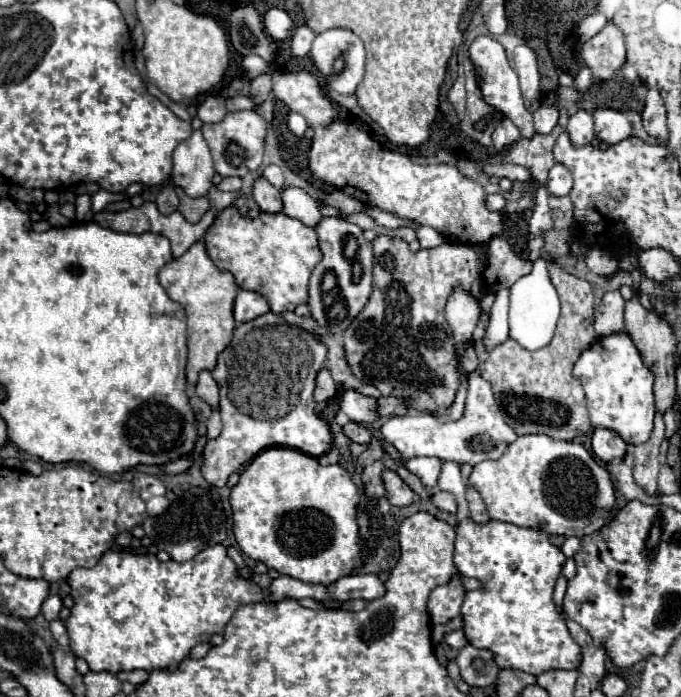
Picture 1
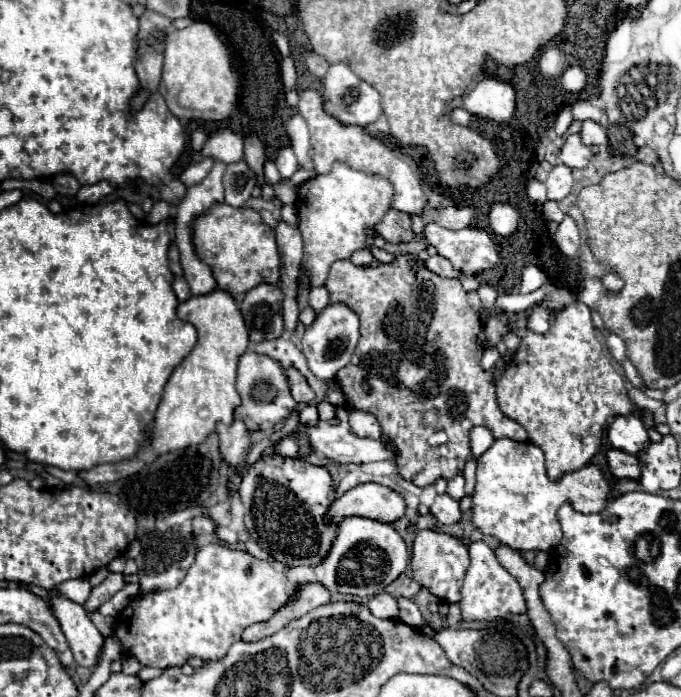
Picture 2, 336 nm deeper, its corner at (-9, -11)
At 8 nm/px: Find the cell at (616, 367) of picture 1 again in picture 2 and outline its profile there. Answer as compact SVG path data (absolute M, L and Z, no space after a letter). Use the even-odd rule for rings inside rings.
M636 414L616 416L608 428L608 442L628 454L640 454L648 440L648 430Z

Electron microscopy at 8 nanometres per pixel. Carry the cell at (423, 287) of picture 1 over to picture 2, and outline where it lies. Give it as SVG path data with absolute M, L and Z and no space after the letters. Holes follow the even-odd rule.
M396 252L394 258L396 260L392 260L390 264L378 264L376 268L354 266L350 260L338 260L328 272L326 288L330 292L330 302L344 302L360 316L360 340L356 352L352 354L352 362L336 374L336 380L352 408L368 410L376 414L378 420L382 420L380 426L384 428L384 436L388 436L388 440L392 440L396 448L400 448L400 456L396 458L400 474L406 480L412 480L416 486L424 488L428 484L434 484L440 476L452 478L464 470L464 464L472 460L468 434L474 426L486 426L494 434L494 438L526 440L528 436L518 422L506 418L500 412L498 402L494 400L492 376L500 374L502 366L496 366L490 372L484 372L480 368L480 358L486 350L484 324L470 308L468 292L462 288L460 280L440 278L426 266L418 266L418 258L408 252ZM436 432L444 432L448 436L448 442L442 446L430 446L428 440Z

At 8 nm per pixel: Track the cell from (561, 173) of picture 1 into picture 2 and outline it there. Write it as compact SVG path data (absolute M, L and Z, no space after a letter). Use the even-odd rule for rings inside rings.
M564 164L560 166L554 166L552 172L548 174L548 180L546 180L546 188L548 188L548 200L564 200L570 192L572 192L572 184L574 184L574 178L572 178L572 170Z

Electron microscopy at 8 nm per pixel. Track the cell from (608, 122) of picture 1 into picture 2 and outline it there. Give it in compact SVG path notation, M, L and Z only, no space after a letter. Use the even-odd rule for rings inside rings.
M584 120L580 136L586 146L594 146L594 144L602 144L606 140L606 130L604 130L604 126L596 124L594 120Z

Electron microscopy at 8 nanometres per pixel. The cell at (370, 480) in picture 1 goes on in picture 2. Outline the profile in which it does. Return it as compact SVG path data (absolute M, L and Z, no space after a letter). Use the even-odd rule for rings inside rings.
M348 516L340 522L338 528L340 532L336 544L332 544L328 560L324 560L324 564L316 566L314 570L316 582L320 582L330 592L370 598L384 592L384 588L406 570L410 562L408 548L392 524L362 516Z

